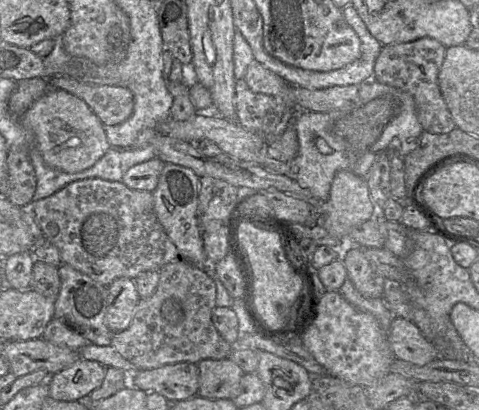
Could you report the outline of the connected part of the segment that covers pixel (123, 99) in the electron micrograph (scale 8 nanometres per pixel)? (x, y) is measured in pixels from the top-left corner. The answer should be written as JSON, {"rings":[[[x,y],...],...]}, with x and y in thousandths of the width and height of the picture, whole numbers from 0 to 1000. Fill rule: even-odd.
{"rings":[[[113,183],[100,198],[106,212],[171,241],[215,305],[251,302],[276,278],[280,237],[261,212],[188,205],[136,183]]]}

